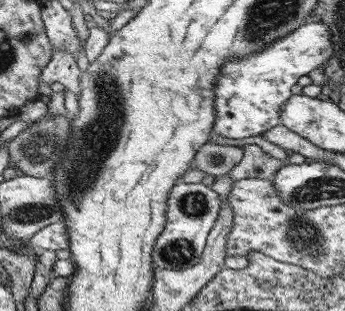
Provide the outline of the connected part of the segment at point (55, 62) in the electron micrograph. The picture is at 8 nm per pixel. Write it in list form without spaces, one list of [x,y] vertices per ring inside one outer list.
[[[51,47],[51,56],[48,63],[42,68],[39,77],[37,92],[38,99],[45,104],[49,101],[50,83],[61,83],[65,89],[76,96],[79,92],[79,77],[81,71],[76,66],[75,59],[66,50],[54,50]]]

